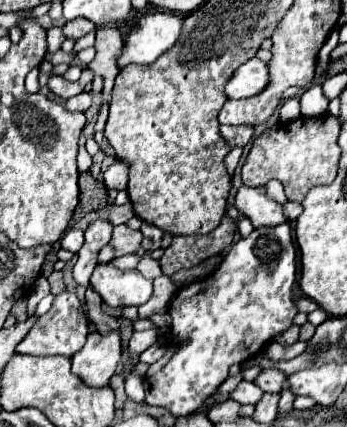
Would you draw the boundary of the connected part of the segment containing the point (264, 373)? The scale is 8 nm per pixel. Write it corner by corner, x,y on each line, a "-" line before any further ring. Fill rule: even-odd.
266,368
266,370
260,370
254,384
262,388
262,392
280,392
284,380
286,380
284,372
280,372
278,368

